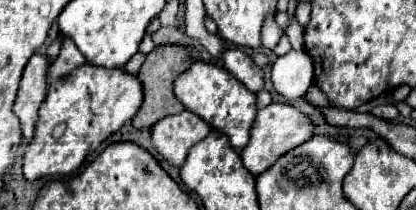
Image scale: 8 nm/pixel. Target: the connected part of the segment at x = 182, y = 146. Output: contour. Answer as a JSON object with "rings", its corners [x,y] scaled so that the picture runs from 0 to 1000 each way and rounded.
{"rings":[[[440,524],[421,552],[387,562],[363,610],[363,676],[373,714],[416,790],[435,790],[454,705],[483,676],[507,629],[502,590],[469,552],[464,533]]]}

